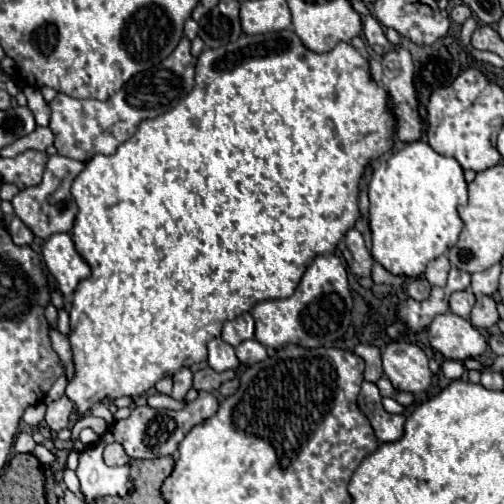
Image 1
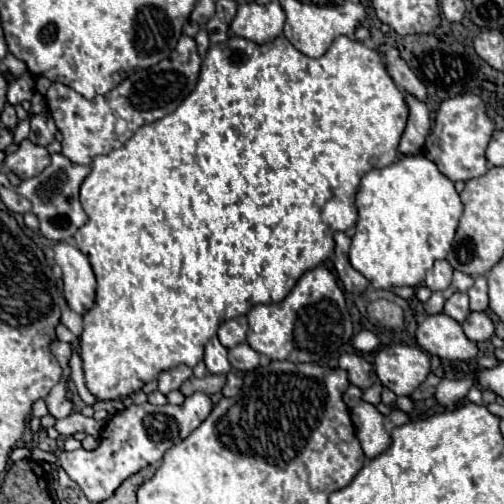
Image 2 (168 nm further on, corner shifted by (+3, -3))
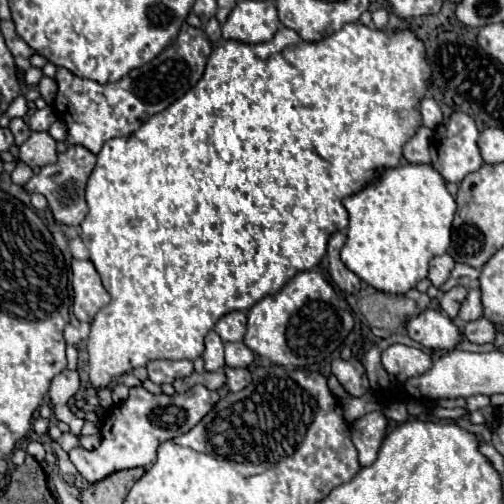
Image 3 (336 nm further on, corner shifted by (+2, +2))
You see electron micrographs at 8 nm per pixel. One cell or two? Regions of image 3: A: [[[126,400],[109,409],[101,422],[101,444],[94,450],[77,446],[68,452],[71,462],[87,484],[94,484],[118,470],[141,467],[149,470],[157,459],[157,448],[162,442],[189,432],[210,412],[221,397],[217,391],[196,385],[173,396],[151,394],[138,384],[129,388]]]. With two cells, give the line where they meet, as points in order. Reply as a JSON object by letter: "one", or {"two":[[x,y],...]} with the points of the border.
{"A":"one"}

